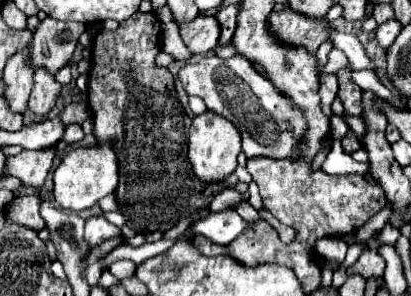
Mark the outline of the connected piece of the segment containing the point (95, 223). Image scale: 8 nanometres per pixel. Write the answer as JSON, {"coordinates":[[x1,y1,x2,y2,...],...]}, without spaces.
{"coordinates":[[93,216,93,218,89,218,85,222,85,234,83,234,83,238,85,238,85,242,91,248,95,248,103,240,109,240,109,238,113,238,117,234,119,234,117,226,113,226,111,222,107,222,103,216]]}

